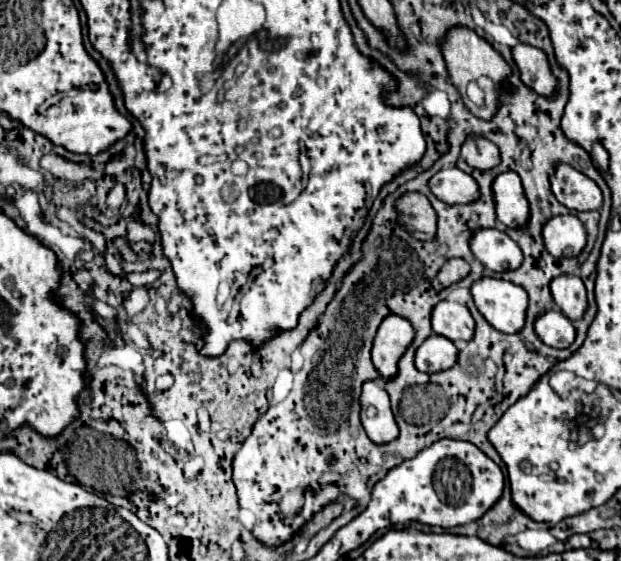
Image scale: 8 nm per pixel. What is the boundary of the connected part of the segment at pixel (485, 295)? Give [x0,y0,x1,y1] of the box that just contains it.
[472,278,528,334]

